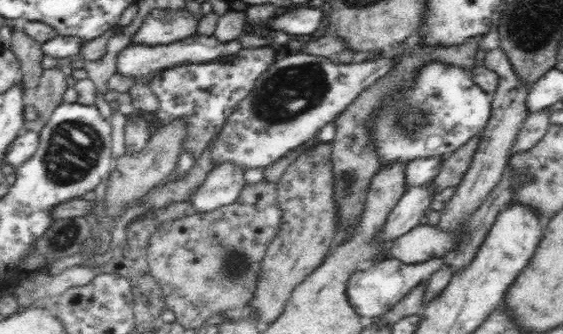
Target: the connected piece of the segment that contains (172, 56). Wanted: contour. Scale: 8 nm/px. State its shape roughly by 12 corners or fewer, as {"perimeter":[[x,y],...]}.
{"perimeter":[[194,35],[168,45],[131,43],[117,74],[144,79],[235,57],[239,38]]}

